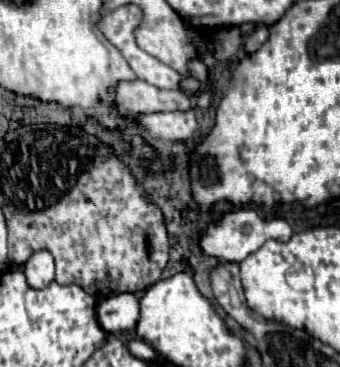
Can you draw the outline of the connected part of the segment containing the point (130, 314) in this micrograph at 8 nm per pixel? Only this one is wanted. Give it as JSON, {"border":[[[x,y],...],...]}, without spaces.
{"border":[[[119,293],[97,305],[97,321],[109,331],[127,331],[137,325],[139,319],[139,297],[135,293]]]}

